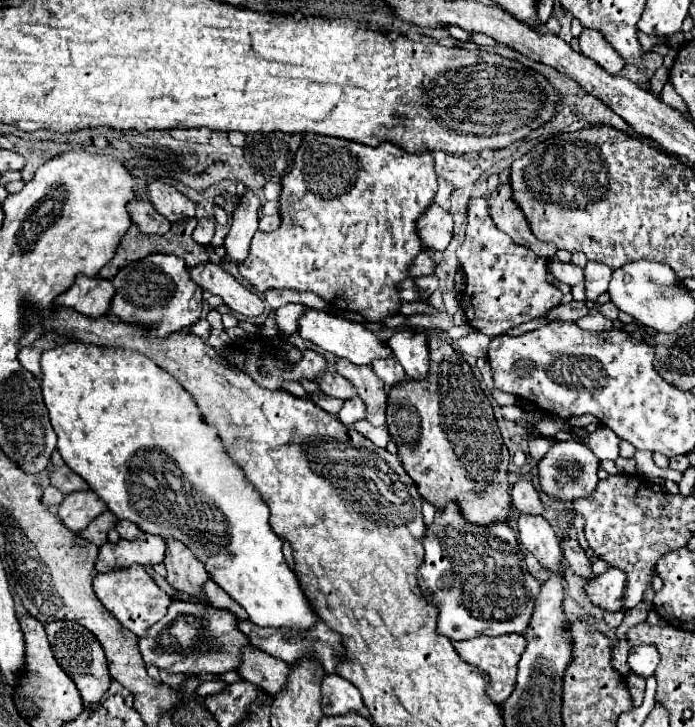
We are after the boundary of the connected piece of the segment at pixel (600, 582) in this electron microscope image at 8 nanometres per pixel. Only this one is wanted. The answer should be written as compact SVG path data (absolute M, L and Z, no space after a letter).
M607 569L605 573L595 575L591 581L587 581L583 591L595 607L603 611L619 611L623 605L623 587L625 573L621 573L619 569Z

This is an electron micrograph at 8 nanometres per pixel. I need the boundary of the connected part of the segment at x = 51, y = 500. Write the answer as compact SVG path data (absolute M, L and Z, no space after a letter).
M47 485L47 487L43 489L43 505L45 505L47 509L55 509L61 501L63 501L63 493L57 491L53 485Z

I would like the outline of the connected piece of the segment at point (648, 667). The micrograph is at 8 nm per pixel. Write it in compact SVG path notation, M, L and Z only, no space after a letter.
M639 645L629 651L627 663L631 667L631 673L639 677L651 677L659 665L659 653L653 645Z

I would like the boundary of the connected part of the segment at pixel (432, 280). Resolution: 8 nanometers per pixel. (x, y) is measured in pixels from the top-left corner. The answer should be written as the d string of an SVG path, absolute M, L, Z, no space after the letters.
M427 275L427 277L419 277L415 279L415 287L419 291L419 301L427 301L427 297L437 289L437 277L435 275Z

